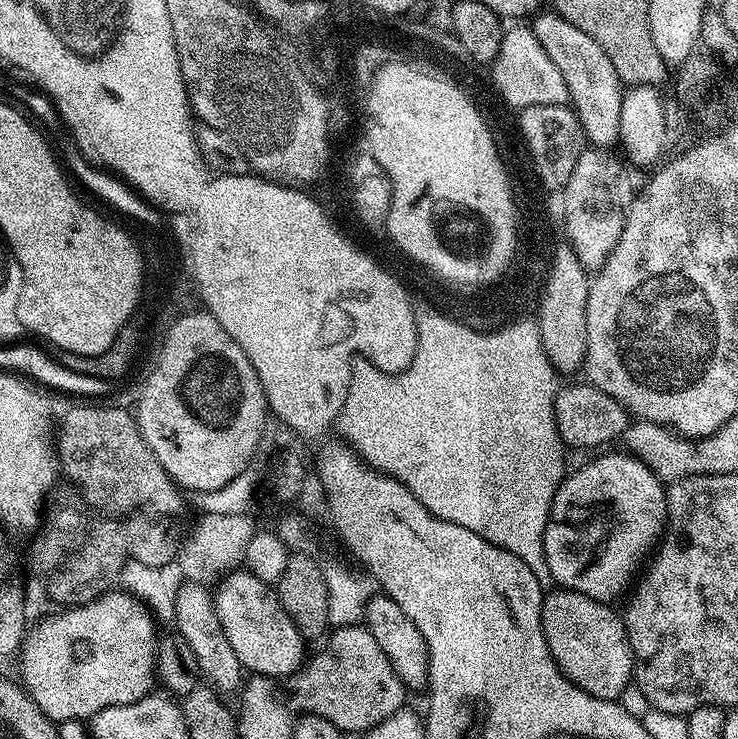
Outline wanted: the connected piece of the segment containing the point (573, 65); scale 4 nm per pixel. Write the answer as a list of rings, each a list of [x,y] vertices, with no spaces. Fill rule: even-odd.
[[[541,11],[531,21],[530,27],[537,42],[544,47],[546,54],[550,54],[550,62],[554,62],[558,70],[562,70],[571,105],[584,127],[587,143],[597,149],[611,149],[611,144],[615,145],[620,139],[619,126],[626,91],[614,70],[614,62],[606,58],[606,50],[602,50],[602,46],[598,46],[598,42],[594,42],[590,34],[578,30],[578,26],[566,22],[566,18],[554,11]]]

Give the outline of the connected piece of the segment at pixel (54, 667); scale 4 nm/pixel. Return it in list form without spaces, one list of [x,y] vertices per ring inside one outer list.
[[[109,590],[104,595],[99,596],[96,600],[91,600],[88,604],[77,604],[75,606],[65,607],[63,610],[56,610],[53,616],[48,616],[45,620],[40,620],[36,625],[31,625],[30,631],[24,638],[22,651],[19,653],[21,664],[24,666],[23,687],[38,707],[42,710],[42,714],[53,722],[61,722],[60,720],[84,720],[87,721],[93,716],[97,716],[102,710],[106,710],[110,706],[126,706],[138,702],[142,698],[153,695],[154,689],[157,687],[158,677],[156,675],[156,653],[158,645],[156,645],[156,627],[157,621],[148,610],[148,605],[133,596],[127,590]]]

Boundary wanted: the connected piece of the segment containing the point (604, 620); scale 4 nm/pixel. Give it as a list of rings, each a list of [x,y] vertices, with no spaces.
[[[557,587],[544,597],[542,622],[544,637],[550,646],[550,654],[556,665],[564,671],[566,678],[573,680],[582,690],[586,690],[586,694],[594,694],[594,698],[619,701],[620,695],[627,690],[628,684],[630,688],[633,683],[634,661],[621,613],[615,612],[614,609],[612,604],[603,604],[594,598],[586,598],[586,594]]]

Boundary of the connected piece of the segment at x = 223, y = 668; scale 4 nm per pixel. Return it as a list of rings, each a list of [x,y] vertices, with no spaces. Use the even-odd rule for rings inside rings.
[[[186,582],[179,590],[175,608],[174,625],[176,624],[181,634],[181,641],[190,646],[191,652],[198,659],[201,675],[221,695],[230,696],[234,691],[237,693],[244,682],[244,669],[234,654],[233,646],[226,639],[213,593],[203,584]]]

